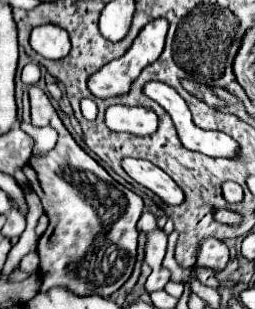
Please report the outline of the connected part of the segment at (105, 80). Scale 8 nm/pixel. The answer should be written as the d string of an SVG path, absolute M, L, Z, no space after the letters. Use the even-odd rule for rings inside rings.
M155 18L151 20L149 24L143 26L143 30L137 34L137 38L133 40L131 48L117 60L105 64L101 68L101 72L95 72L89 80L89 90L99 96L99 98L109 98L109 96L119 96L119 94L125 94L131 86L131 80L135 80L135 76L139 76L139 72L151 64L153 60L157 60L163 52L163 46L165 46L165 36L167 36L167 28L169 28L169 22L165 18ZM99 84L99 86L97 86Z

